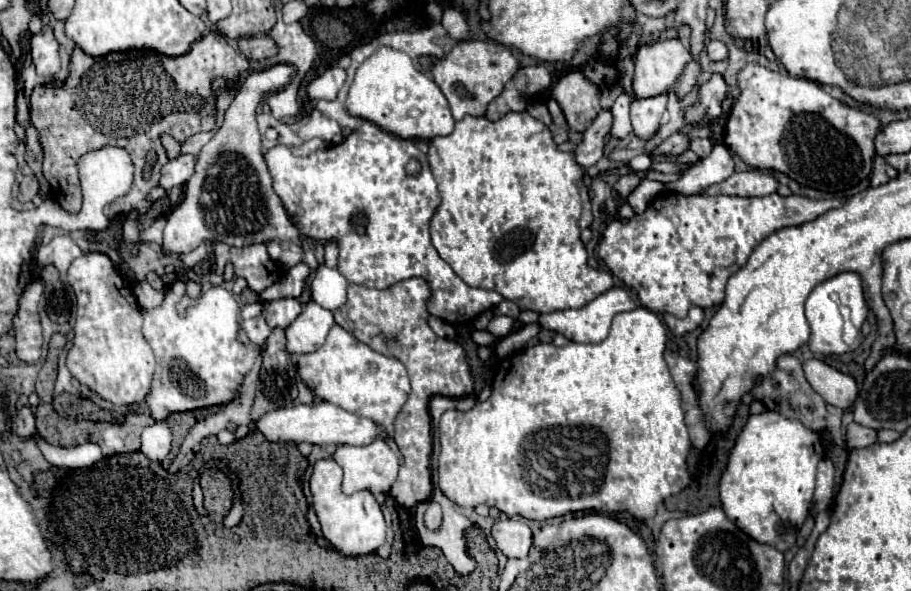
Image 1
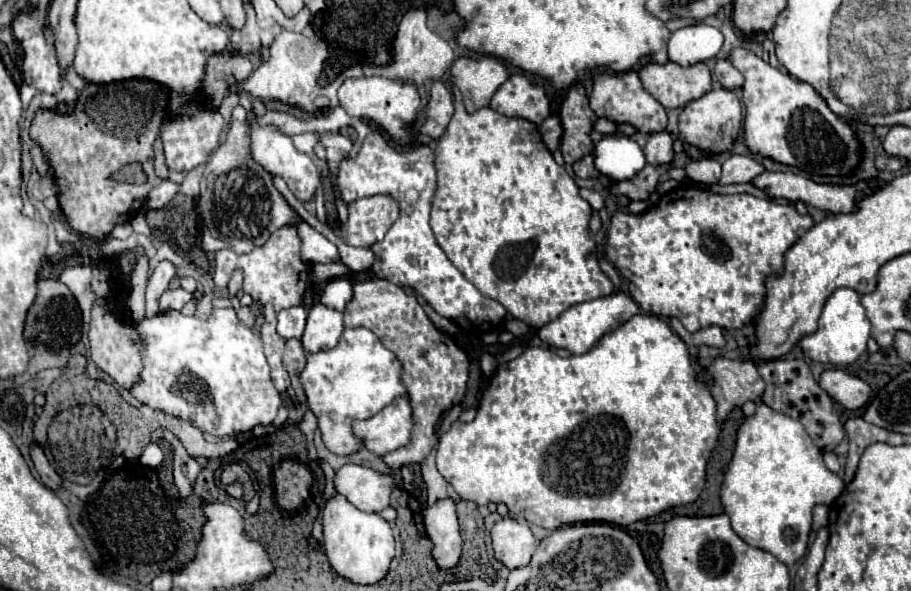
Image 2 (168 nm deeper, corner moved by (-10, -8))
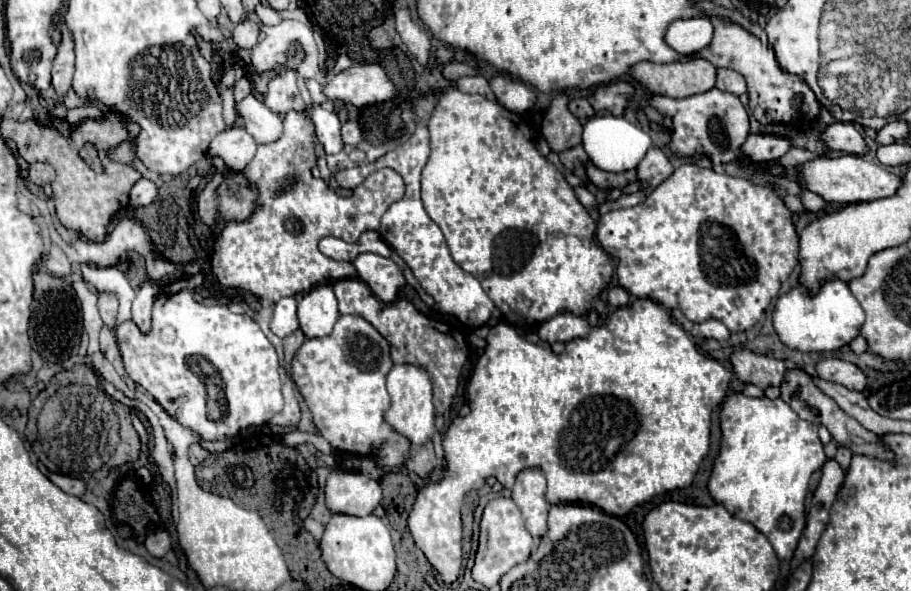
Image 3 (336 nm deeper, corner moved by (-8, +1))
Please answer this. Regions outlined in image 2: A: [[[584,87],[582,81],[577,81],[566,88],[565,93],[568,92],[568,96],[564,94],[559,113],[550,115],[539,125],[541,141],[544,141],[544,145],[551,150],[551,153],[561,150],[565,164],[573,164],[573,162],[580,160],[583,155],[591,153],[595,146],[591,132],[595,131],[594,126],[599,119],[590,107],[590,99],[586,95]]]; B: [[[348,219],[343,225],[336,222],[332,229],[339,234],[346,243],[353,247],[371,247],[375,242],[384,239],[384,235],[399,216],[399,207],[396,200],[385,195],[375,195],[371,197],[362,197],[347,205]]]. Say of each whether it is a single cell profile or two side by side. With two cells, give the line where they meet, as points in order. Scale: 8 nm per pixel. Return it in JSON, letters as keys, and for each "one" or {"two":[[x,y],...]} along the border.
{"A":{"two":[[558,114],[562,127],[561,149]]},"B":"one"}

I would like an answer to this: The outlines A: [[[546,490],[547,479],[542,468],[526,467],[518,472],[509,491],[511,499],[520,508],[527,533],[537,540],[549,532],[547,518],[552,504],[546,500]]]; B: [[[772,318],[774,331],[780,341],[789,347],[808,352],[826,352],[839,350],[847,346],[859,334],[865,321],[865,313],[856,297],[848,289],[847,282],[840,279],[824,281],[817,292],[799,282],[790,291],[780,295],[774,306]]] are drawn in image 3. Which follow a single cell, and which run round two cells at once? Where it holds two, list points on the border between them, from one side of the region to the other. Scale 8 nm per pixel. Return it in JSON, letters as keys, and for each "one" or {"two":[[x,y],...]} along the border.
{"A":"one","B":"one"}

